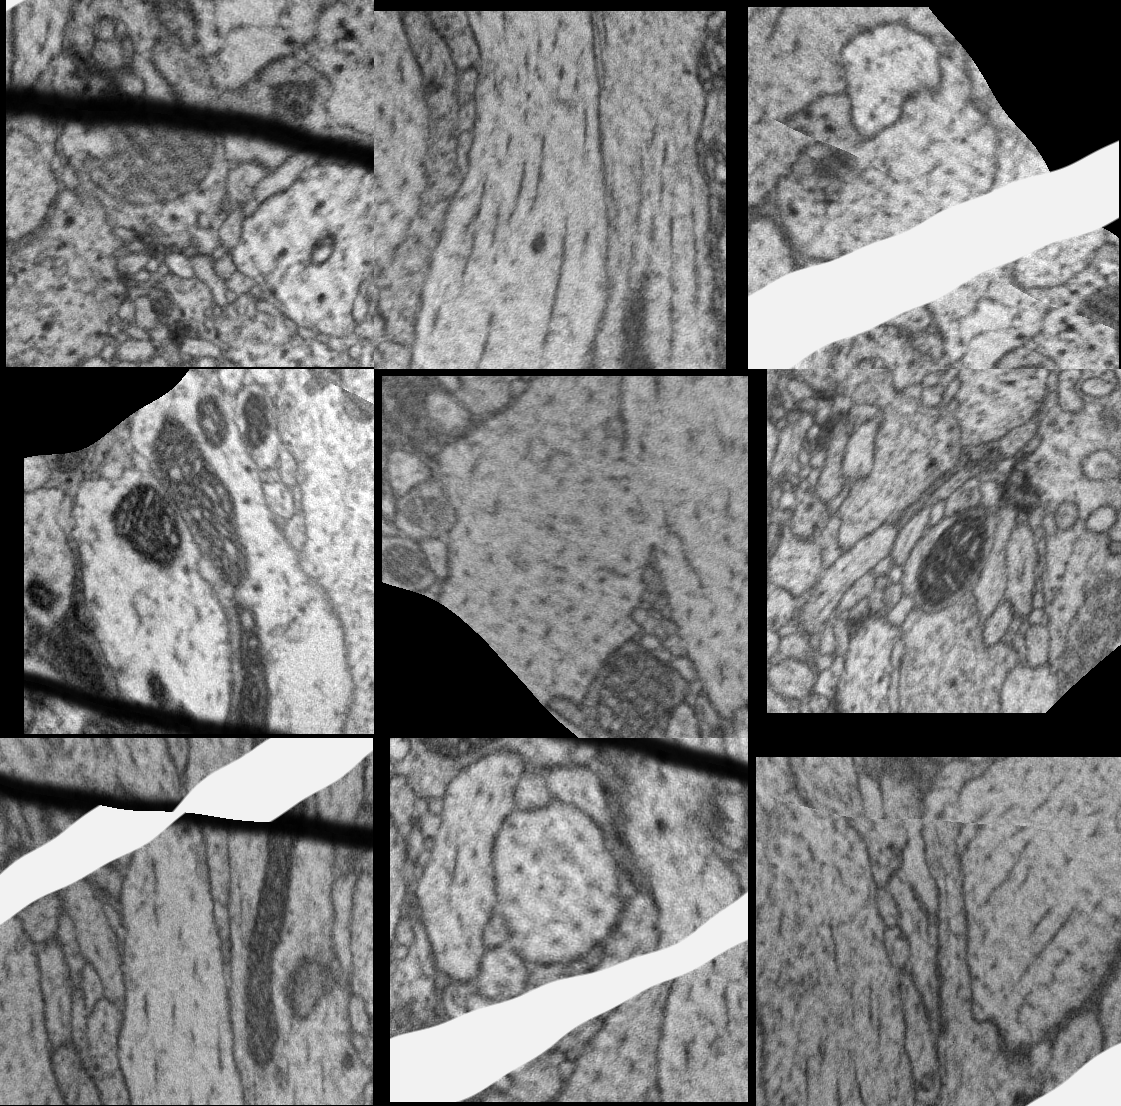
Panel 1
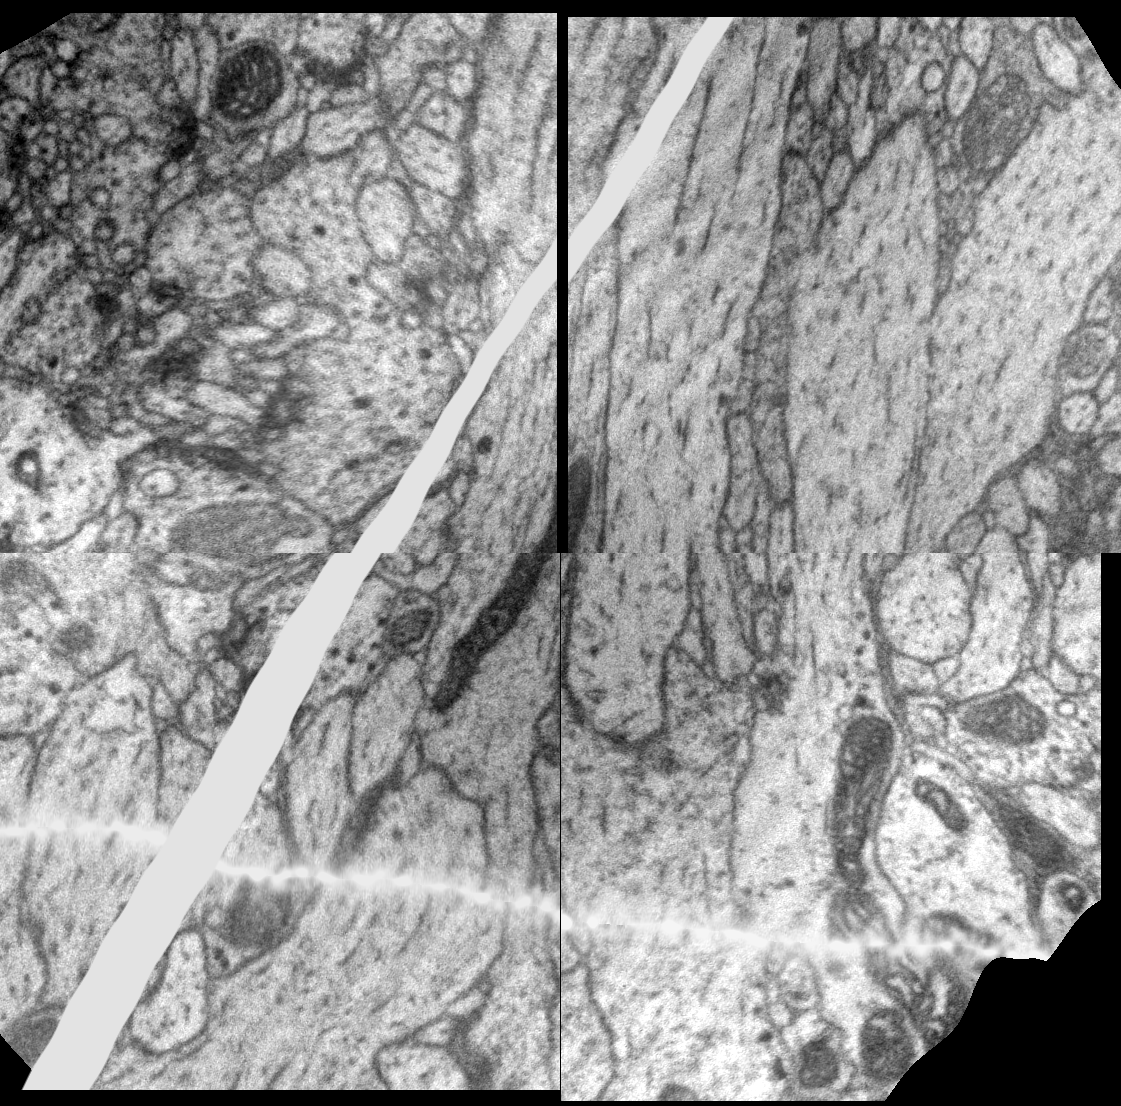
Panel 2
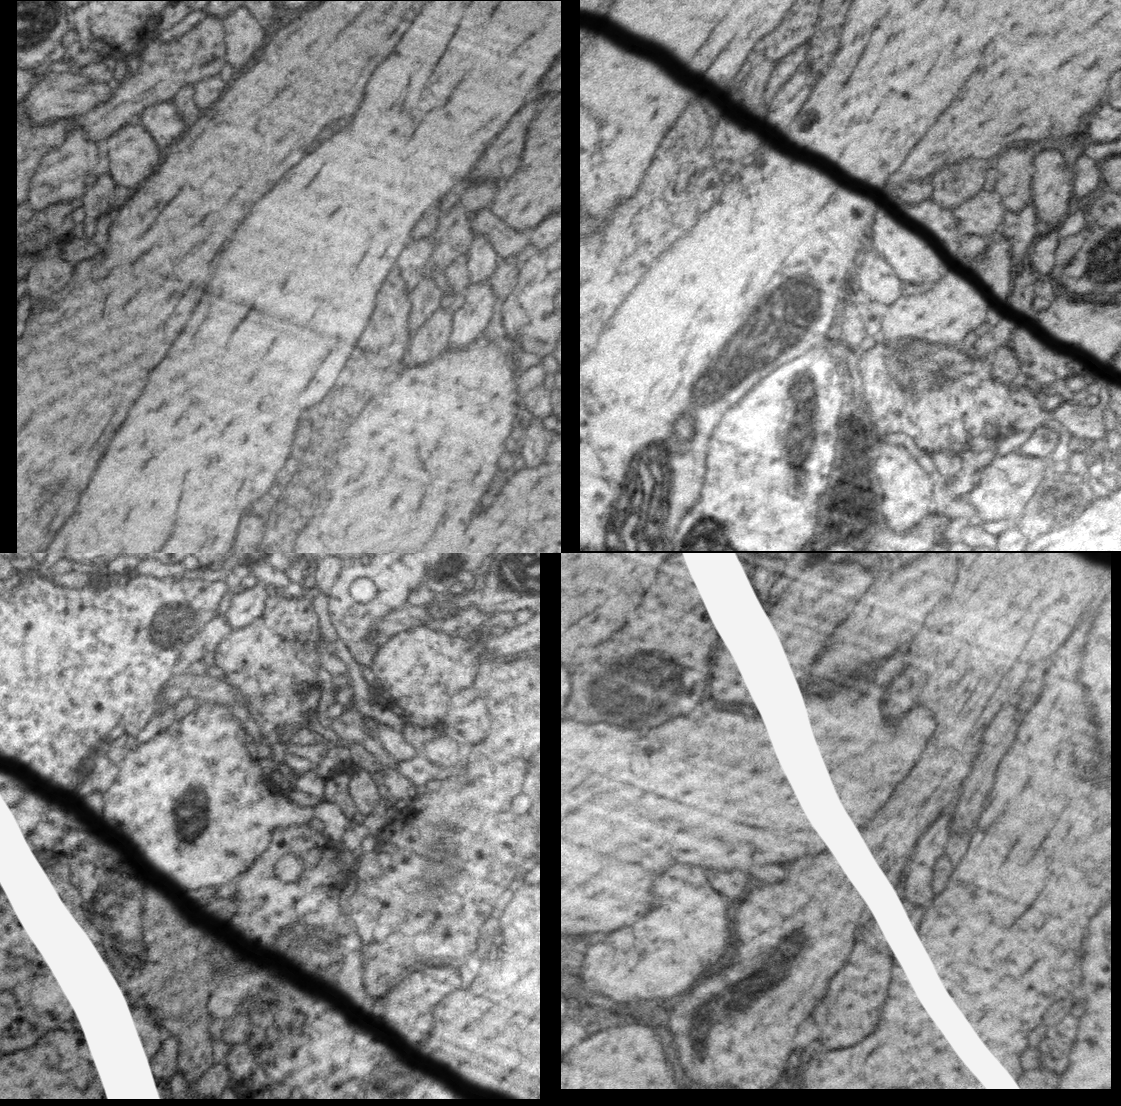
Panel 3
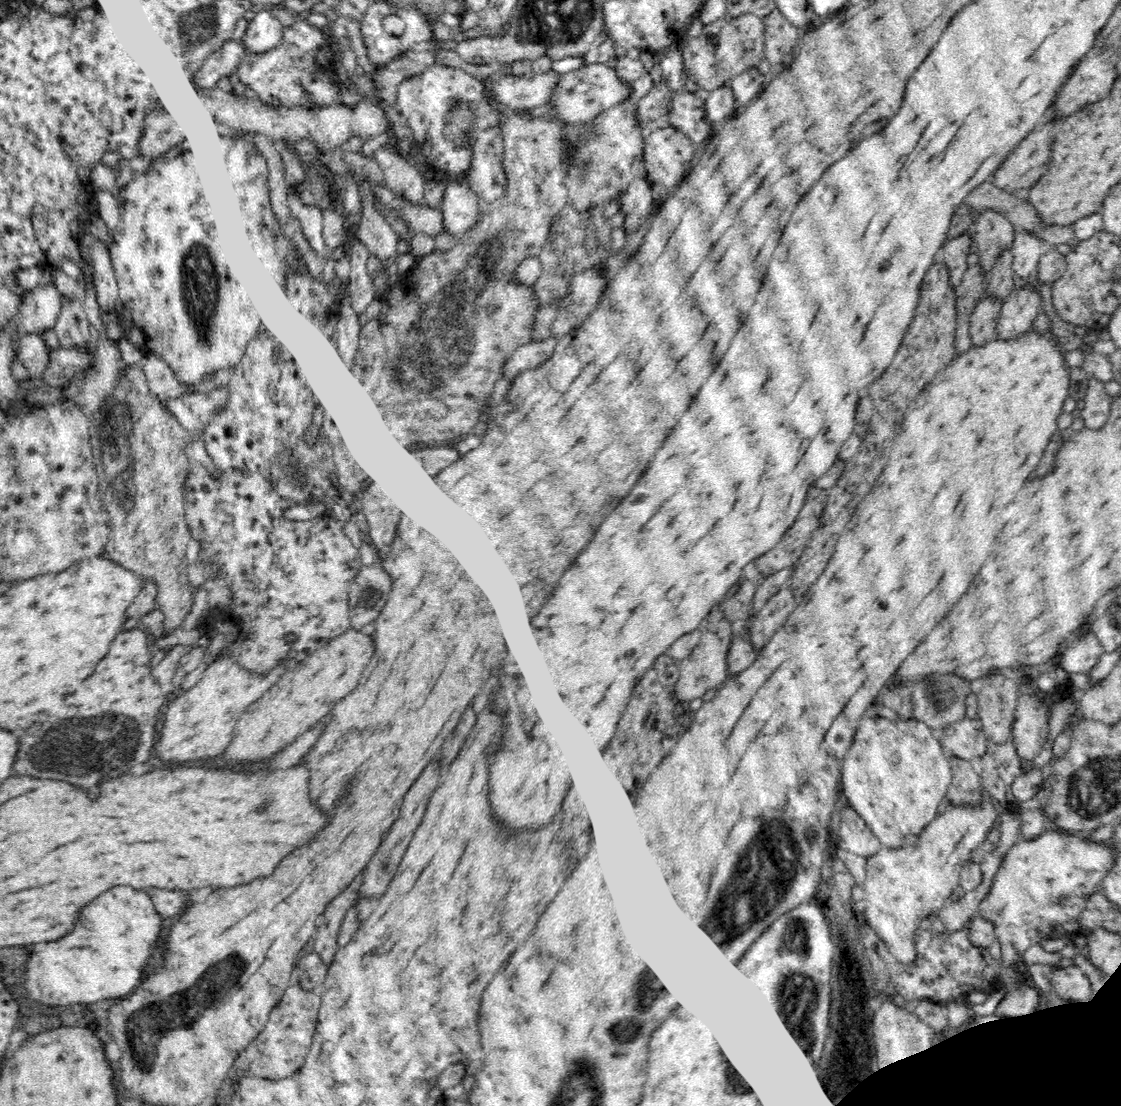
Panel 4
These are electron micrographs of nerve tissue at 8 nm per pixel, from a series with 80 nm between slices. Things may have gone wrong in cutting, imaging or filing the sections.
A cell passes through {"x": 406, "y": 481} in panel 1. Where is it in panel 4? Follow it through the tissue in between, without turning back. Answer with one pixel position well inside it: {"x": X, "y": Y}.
{"x": 1081, "y": 657}

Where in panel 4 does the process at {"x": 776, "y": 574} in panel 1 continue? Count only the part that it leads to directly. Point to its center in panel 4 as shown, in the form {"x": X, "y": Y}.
{"x": 668, "y": 156}

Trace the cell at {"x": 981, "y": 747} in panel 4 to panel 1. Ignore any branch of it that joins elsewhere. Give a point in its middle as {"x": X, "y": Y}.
{"x": 497, "y": 980}

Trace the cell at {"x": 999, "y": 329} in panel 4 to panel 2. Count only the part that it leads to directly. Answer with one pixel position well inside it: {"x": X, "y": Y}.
{"x": 861, "y": 124}

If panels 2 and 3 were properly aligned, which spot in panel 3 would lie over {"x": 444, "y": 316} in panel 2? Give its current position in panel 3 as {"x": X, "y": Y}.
{"x": 34, "y": 269}

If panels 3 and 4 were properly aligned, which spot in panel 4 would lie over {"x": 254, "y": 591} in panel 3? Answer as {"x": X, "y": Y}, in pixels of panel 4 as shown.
{"x": 280, "y": 13}

